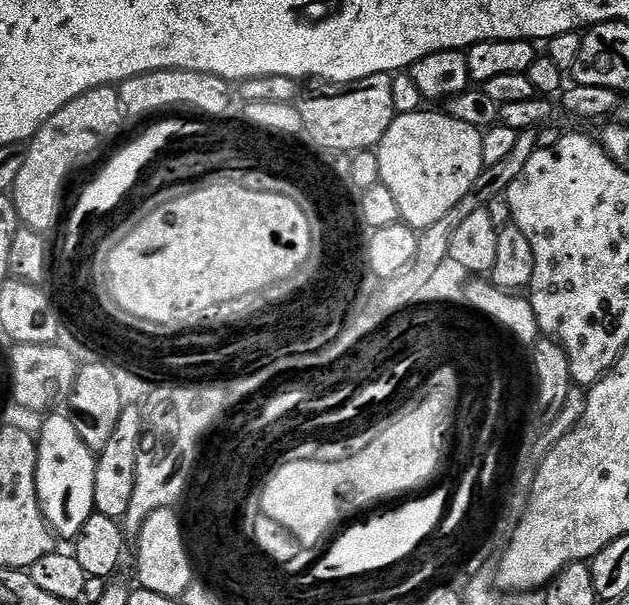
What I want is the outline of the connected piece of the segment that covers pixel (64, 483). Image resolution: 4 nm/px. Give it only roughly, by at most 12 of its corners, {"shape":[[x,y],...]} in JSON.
{"shape":[[65,412],[44,419],[37,495],[58,539],[95,513],[95,452]]}

